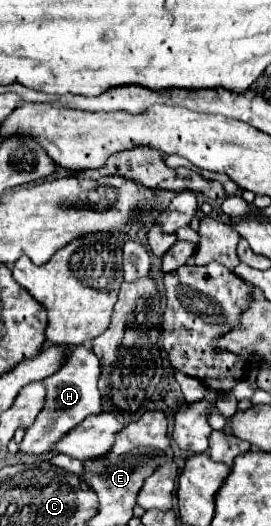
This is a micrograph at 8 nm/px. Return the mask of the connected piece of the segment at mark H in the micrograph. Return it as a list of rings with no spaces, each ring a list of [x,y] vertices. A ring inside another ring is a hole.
[[[87,346],[69,348],[61,368],[47,380],[43,380],[49,406],[43,408],[41,414],[35,418],[33,426],[25,430],[25,438],[19,444],[19,450],[23,454],[47,454],[53,450],[51,444],[57,442],[71,428],[75,428],[85,416],[101,412],[101,394],[97,388],[97,378],[99,378],[99,358],[95,358],[95,354]]]

